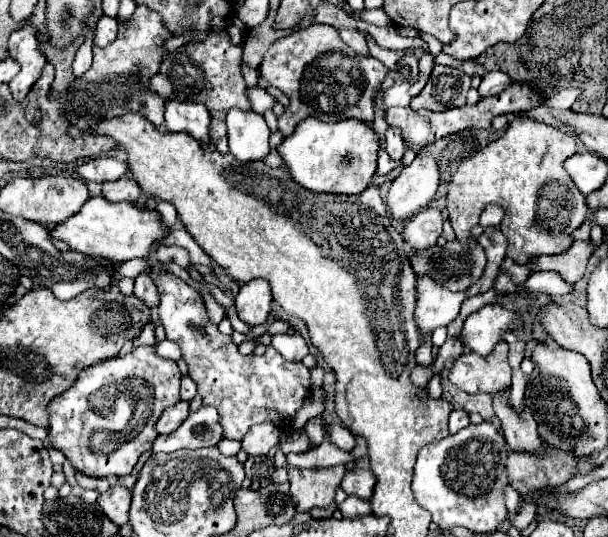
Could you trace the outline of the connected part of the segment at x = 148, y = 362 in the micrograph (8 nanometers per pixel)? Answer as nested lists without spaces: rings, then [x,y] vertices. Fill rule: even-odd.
[[[140,346],[126,356],[110,358],[86,368],[86,372],[78,376],[78,384],[74,384],[74,388],[52,398],[48,404],[48,440],[52,448],[64,452],[74,470],[84,476],[128,476],[140,454],[146,452],[158,436],[154,430],[158,416],[164,408],[180,402],[180,378],[176,362],[158,358],[152,346]]]

